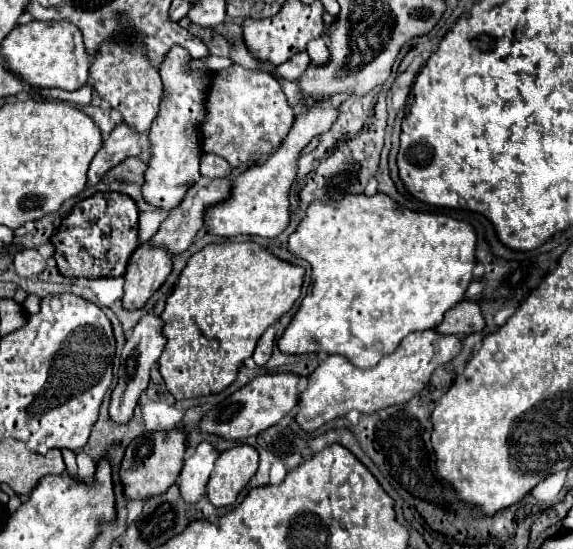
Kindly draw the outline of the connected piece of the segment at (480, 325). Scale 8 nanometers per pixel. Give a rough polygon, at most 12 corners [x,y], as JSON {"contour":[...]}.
{"contour":[[464,299],[436,329],[470,335],[484,329],[480,303]]}

